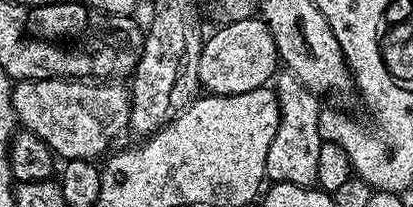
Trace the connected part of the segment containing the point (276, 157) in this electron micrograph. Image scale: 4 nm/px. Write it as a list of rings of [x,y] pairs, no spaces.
[[[287,73],[275,76],[274,90],[280,106],[278,133],[270,141],[270,153],[266,153],[265,176],[272,183],[289,183],[299,187],[310,187],[318,177],[318,149],[321,145],[318,133],[318,117],[322,110],[321,100],[298,77]]]

